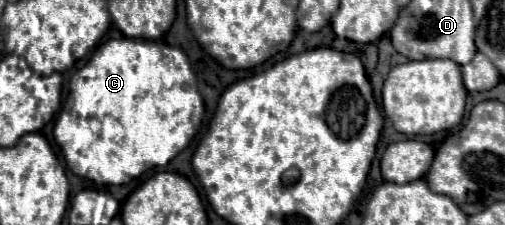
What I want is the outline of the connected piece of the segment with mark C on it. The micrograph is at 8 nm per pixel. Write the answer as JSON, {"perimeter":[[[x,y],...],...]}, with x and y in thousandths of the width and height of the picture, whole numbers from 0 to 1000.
{"perimeter":[[[244,164],[192,209],[164,307],[141,360],[135,449],[109,538],[109,636],[121,653],[133,742],[196,822],[248,822],[287,760],[327,742],[386,609],[402,529],[402,431],[370,244],[354,209],[319,182]]]}

